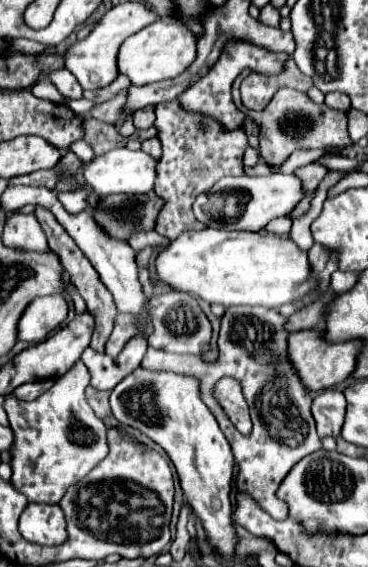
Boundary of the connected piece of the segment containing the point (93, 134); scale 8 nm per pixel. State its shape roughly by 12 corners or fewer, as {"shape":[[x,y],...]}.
{"shape":[[87,118],[83,140],[95,156],[129,140],[95,118]]}

